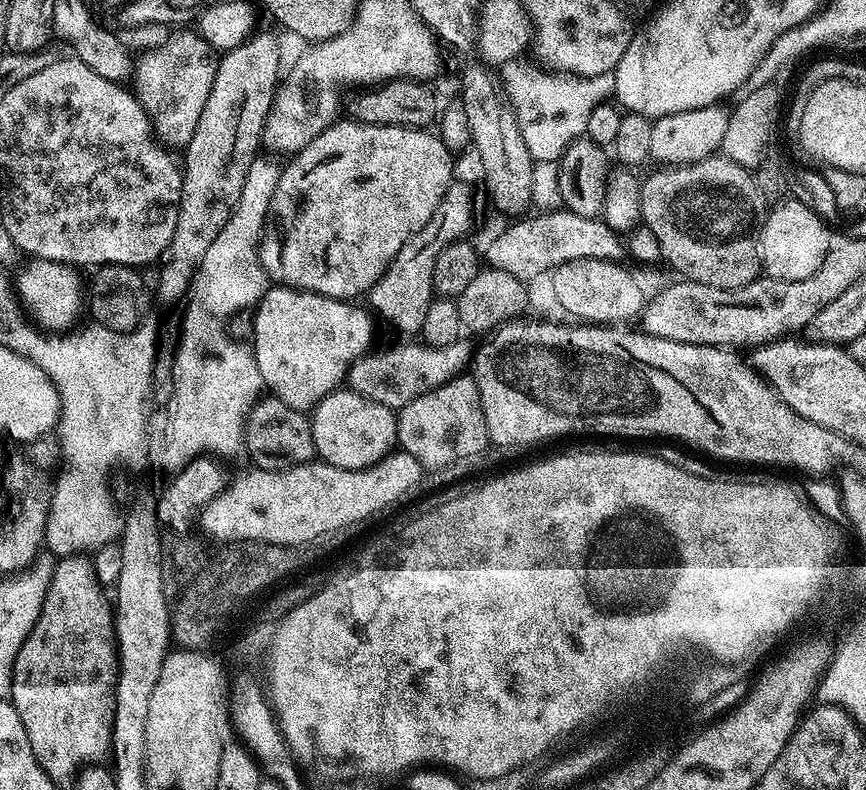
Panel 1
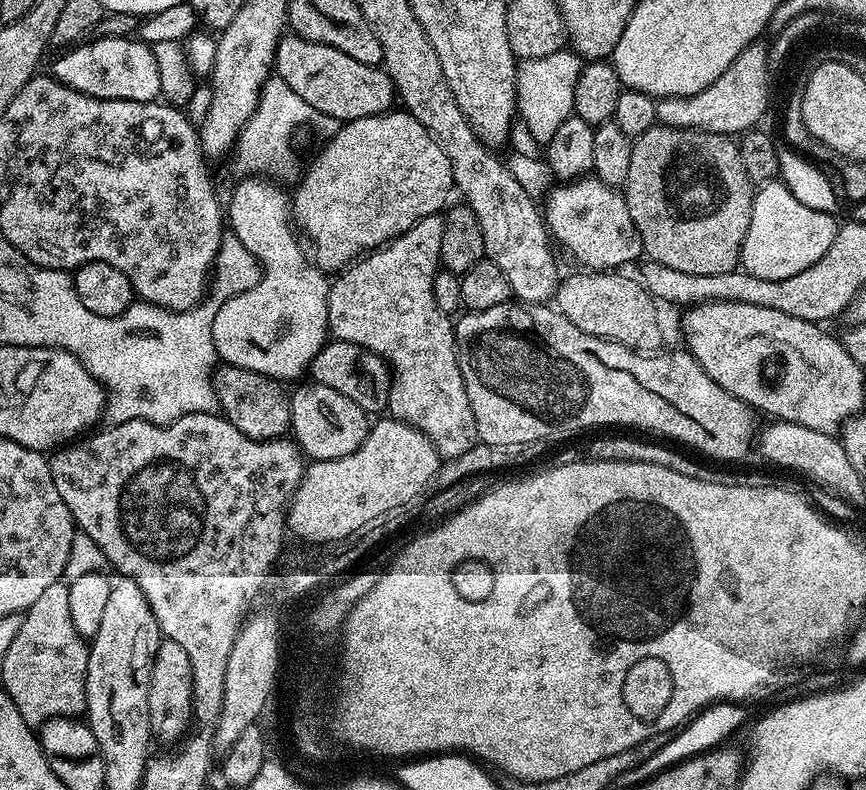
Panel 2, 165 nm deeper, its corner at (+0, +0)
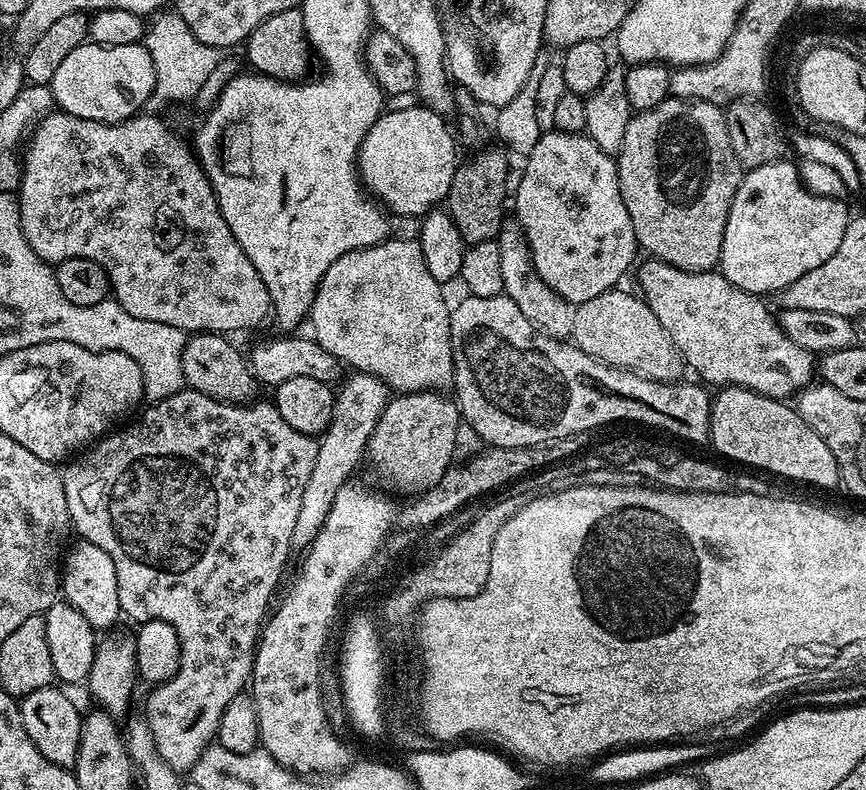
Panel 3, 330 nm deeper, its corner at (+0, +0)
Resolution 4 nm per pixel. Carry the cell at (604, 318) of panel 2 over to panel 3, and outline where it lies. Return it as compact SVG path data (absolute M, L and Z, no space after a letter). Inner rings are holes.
M613 290L590 298L590 302L575 305L572 314L572 335L576 347L586 354L598 358L603 364L637 372L648 380L676 382L681 379L680 371L686 365L674 346L670 334L658 322L654 310L639 295Z

